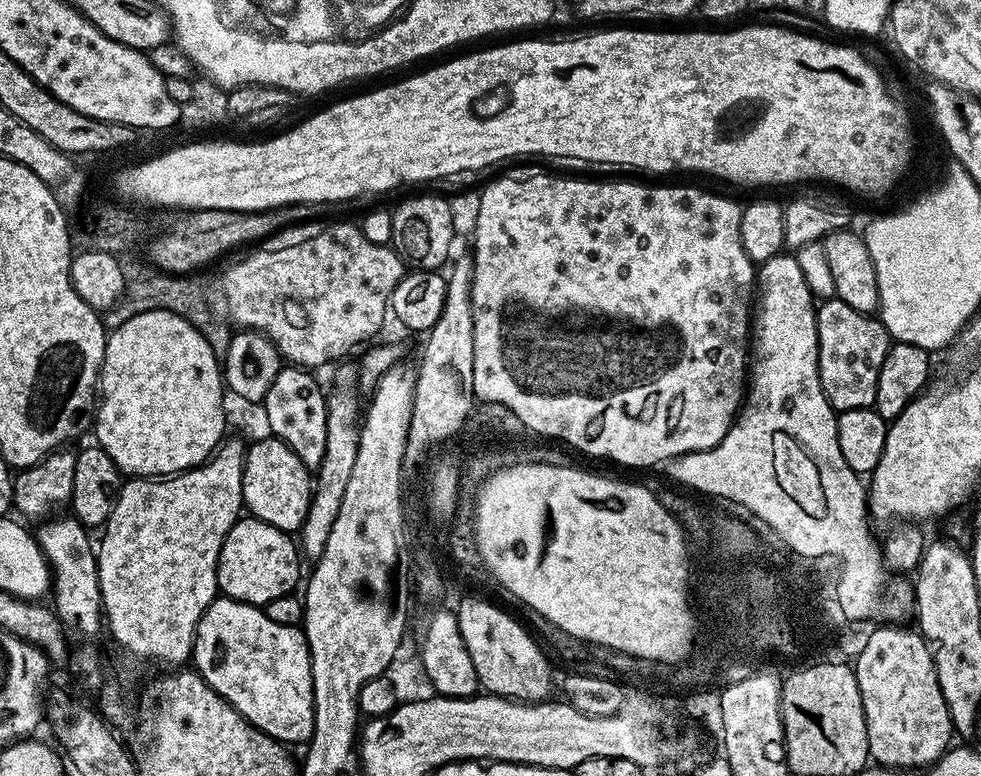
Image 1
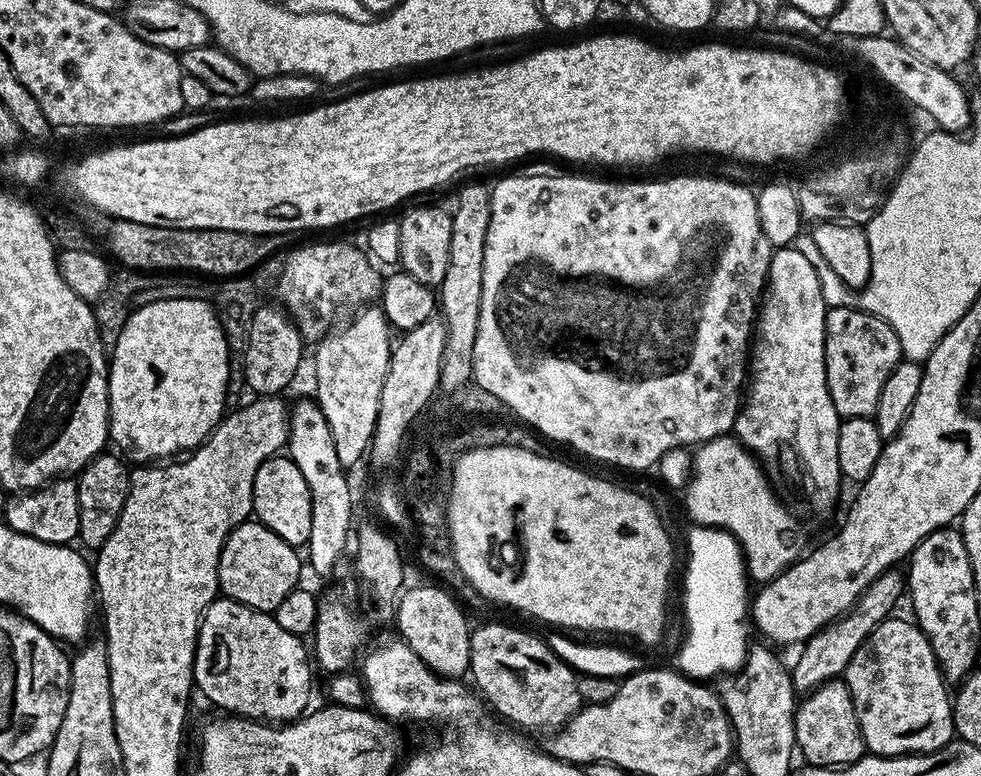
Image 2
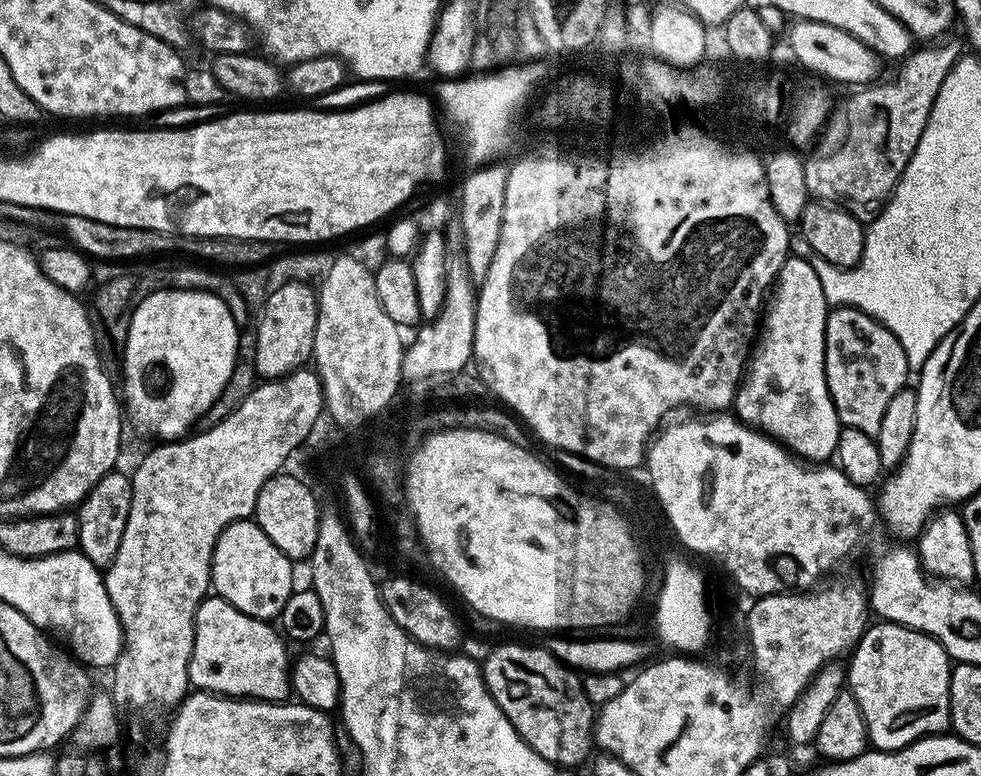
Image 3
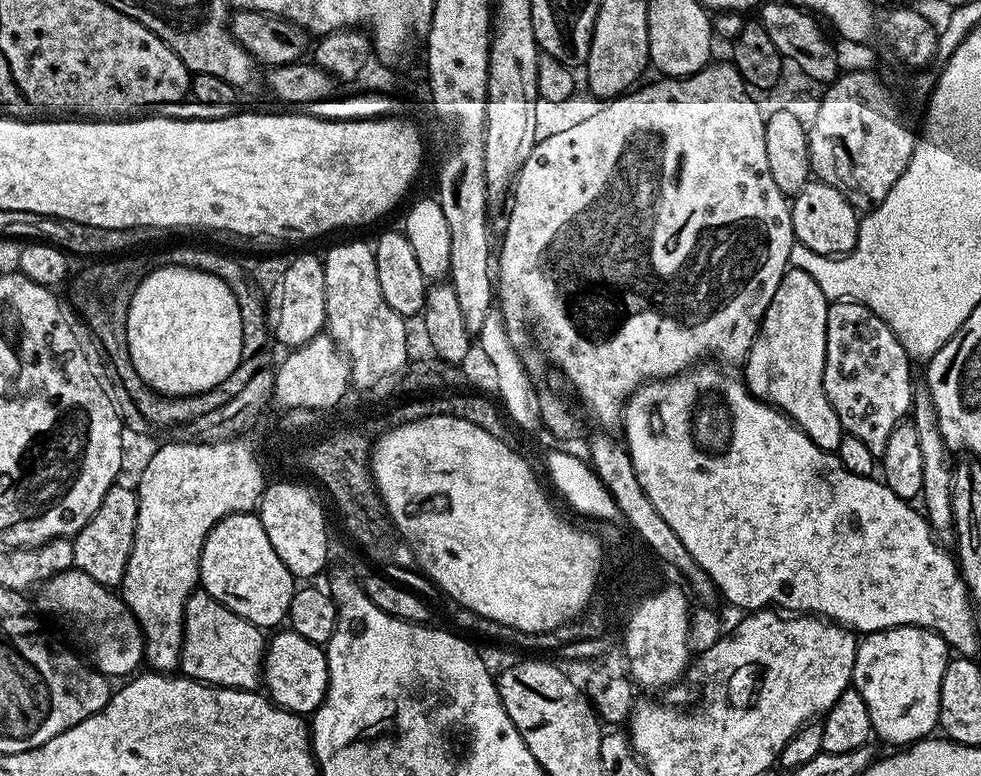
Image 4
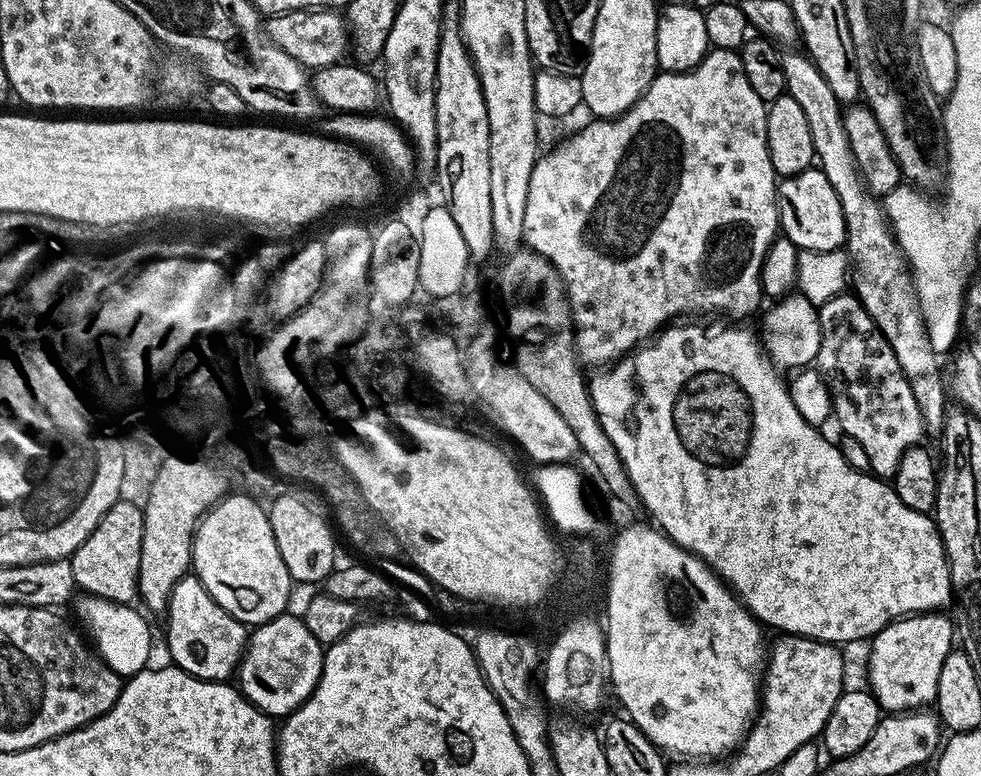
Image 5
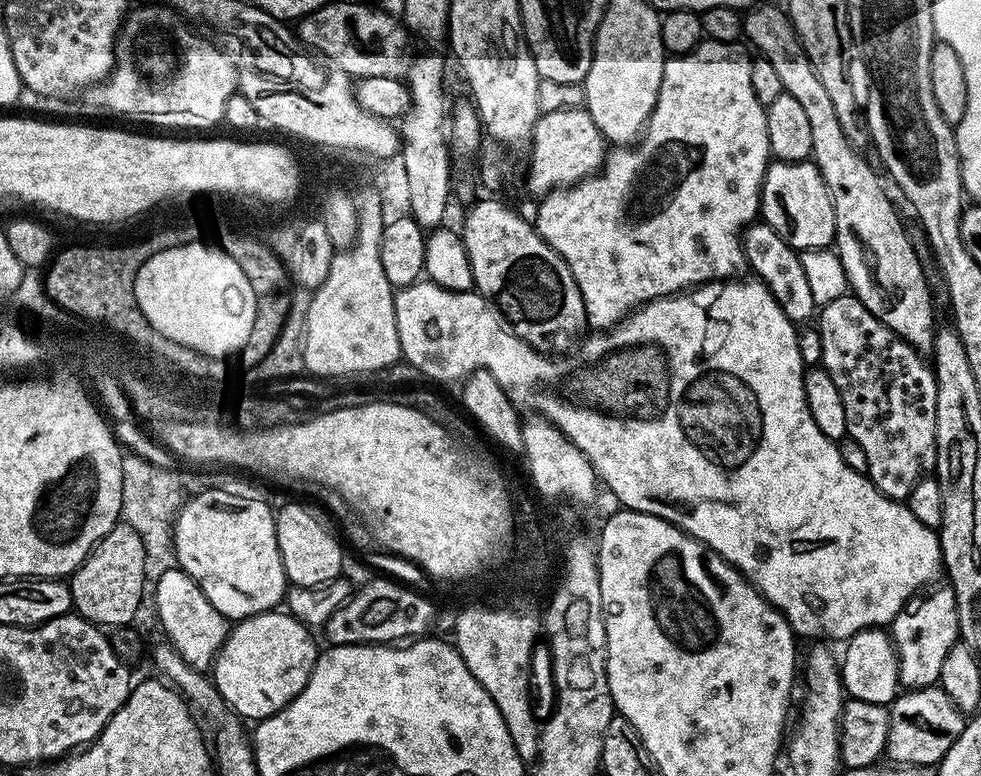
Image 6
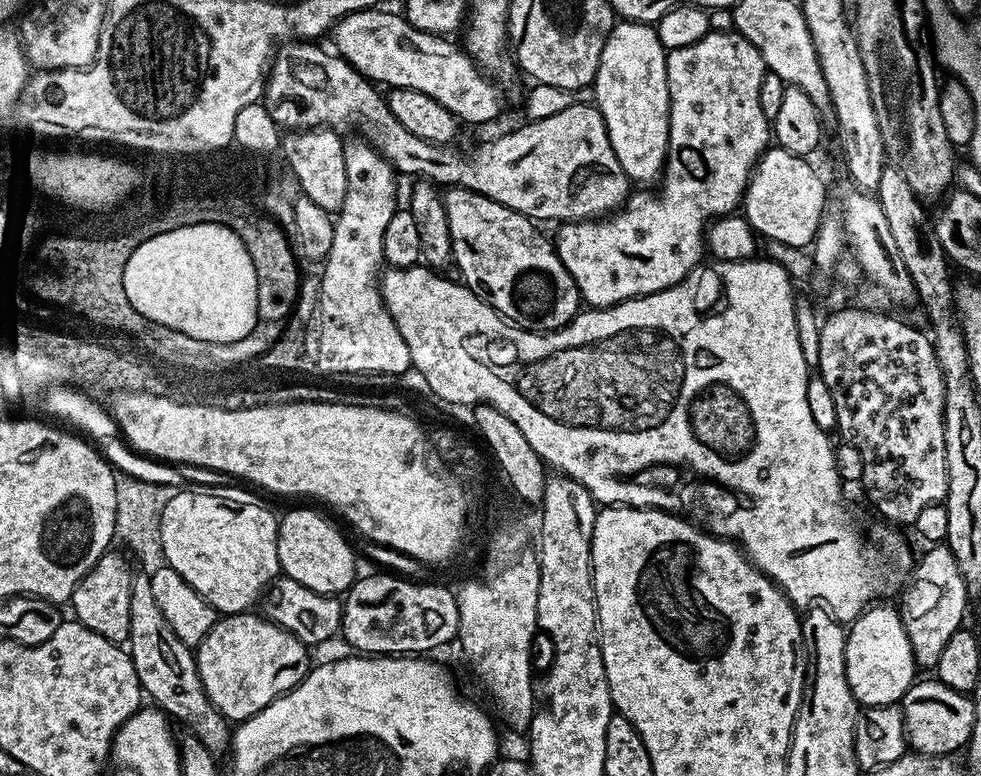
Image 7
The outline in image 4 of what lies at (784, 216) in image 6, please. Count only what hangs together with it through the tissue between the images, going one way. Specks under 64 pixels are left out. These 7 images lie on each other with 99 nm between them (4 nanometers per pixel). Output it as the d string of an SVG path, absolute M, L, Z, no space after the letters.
M815 178L809 179L808 184L791 197L790 207L795 243L810 246L810 250L823 256L842 256L854 250L861 217L851 202L838 190L834 190L834 186Z

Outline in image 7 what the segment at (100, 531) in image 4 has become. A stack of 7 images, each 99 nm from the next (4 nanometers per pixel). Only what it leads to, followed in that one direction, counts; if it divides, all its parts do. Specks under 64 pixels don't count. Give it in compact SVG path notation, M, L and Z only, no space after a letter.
M109 550L94 562L94 566L82 578L82 582L74 590L70 601L72 607L71 615L82 626L94 630L94 634L102 634L110 642L123 645L130 634L130 594L132 593L132 577L134 569L128 565L128 560L124 556L119 556L116 550Z

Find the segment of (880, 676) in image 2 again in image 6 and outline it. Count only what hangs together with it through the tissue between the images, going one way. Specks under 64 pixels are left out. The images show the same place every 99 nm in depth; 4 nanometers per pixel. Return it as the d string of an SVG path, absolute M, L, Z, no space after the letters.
M951 586L923 596L909 600L904 611L899 612L890 625L896 661L900 664L900 682L908 690L931 688L939 681L942 662L946 662L946 654L950 654L960 635L956 599Z

